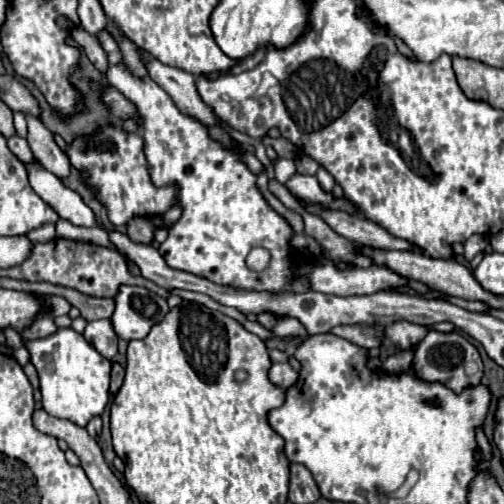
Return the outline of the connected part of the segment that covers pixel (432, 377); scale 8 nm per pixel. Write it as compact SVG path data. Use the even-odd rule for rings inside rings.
M431 329L427 333L427 337L419 343L415 357L413 357L413 365L415 365L417 375L423 381L443 383L453 393L463 393L465 389L479 385L481 377L483 377L483 361L481 361L477 347L465 335L461 335L459 331L441 333L441 331Z

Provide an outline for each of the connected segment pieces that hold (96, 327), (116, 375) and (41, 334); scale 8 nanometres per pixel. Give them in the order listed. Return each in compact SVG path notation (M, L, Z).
M97 319L97 321L89 321L87 329L85 329L85 339L89 345L93 345L103 357L111 359L117 353L117 335L111 327L109 319Z
M115 363L115 365L113 365L113 373L111 373L111 385L109 385L109 393L111 393L111 395L115 395L115 393L119 391L121 383L123 383L123 367L121 367L119 363Z
M45 317L35 321L30 327L20 332L25 340L36 340L52 335L57 331L53 317Z

